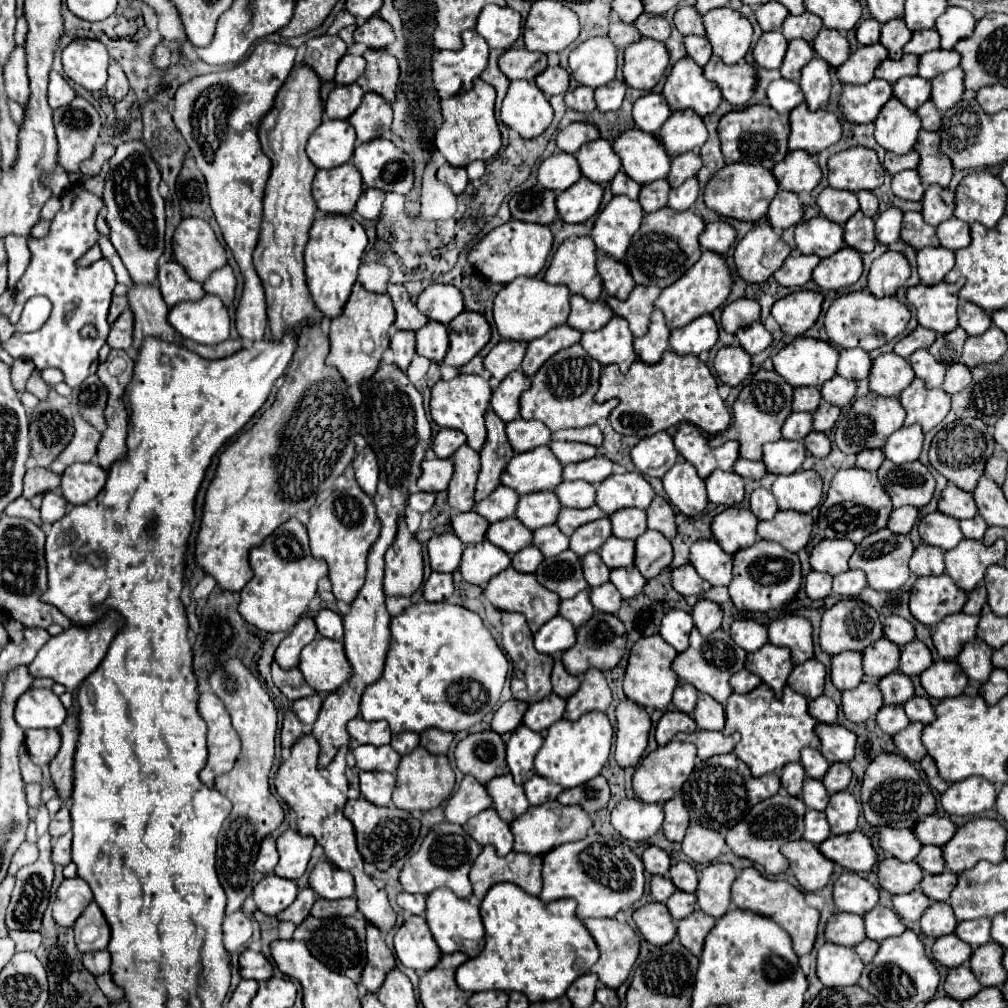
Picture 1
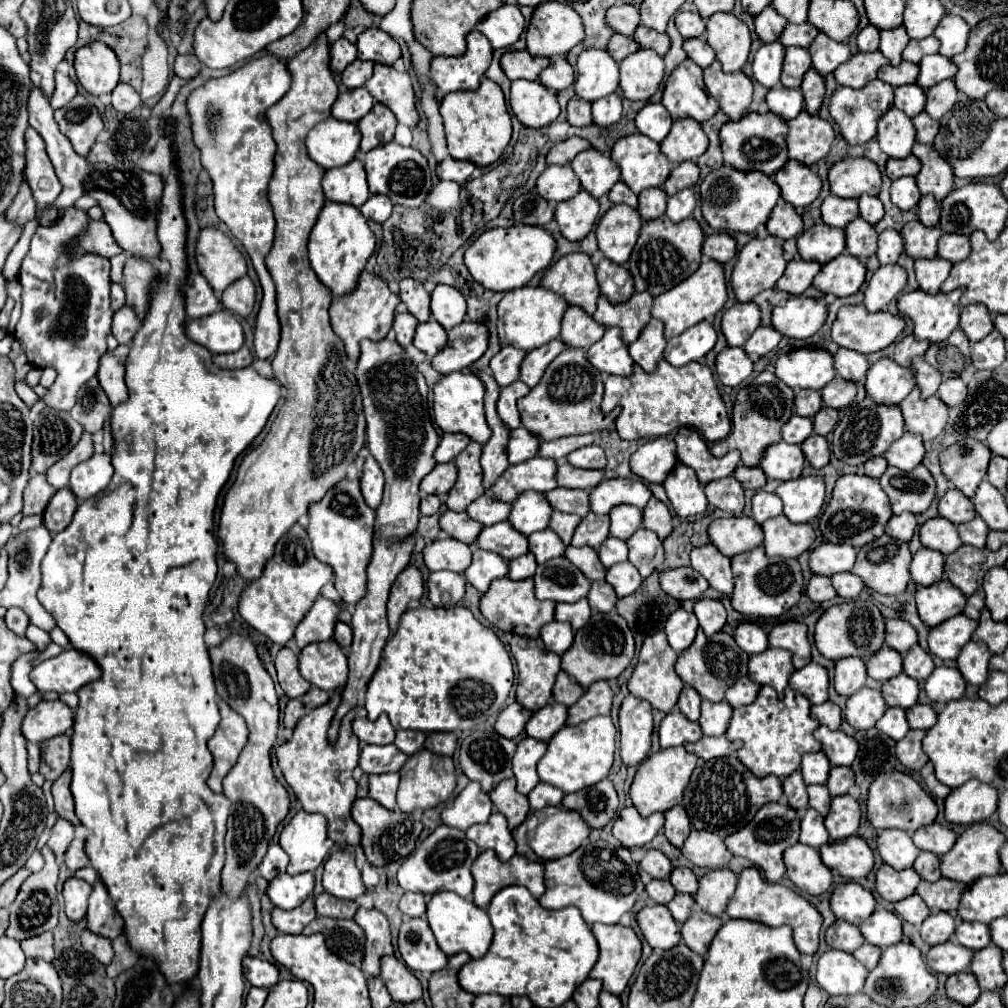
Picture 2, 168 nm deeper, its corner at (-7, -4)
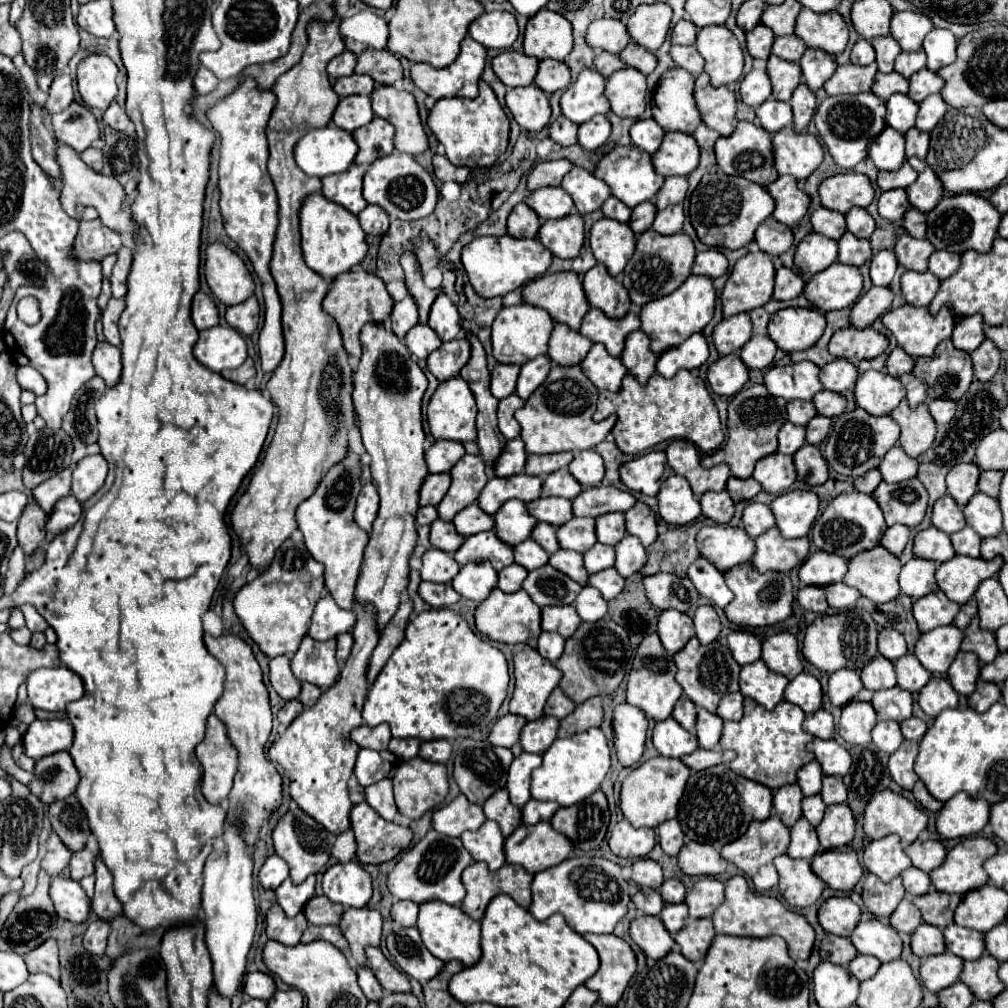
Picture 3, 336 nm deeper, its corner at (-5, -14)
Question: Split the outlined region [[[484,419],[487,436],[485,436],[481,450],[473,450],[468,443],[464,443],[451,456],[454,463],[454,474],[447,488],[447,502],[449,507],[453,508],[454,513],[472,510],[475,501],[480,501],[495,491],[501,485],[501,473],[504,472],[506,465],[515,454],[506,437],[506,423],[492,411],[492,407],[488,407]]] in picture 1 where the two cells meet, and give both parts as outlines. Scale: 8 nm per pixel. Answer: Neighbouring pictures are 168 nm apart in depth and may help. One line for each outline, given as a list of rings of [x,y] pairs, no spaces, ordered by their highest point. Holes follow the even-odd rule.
[[[488,407],[484,419],[487,436],[479,451],[480,473],[478,473],[475,486],[475,501],[489,496],[501,485],[501,473],[515,454],[506,437],[506,423],[492,411],[492,407]]]
[[[464,443],[451,459],[454,463],[454,474],[447,488],[447,502],[454,513],[467,512],[475,504],[475,486],[480,473],[479,451]]]

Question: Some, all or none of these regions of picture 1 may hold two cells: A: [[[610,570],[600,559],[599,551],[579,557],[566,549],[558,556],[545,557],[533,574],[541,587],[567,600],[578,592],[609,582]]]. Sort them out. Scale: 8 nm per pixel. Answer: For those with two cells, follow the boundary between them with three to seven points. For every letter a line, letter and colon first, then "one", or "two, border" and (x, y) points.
A: two, border (580, 557), (582, 574), (590, 587)

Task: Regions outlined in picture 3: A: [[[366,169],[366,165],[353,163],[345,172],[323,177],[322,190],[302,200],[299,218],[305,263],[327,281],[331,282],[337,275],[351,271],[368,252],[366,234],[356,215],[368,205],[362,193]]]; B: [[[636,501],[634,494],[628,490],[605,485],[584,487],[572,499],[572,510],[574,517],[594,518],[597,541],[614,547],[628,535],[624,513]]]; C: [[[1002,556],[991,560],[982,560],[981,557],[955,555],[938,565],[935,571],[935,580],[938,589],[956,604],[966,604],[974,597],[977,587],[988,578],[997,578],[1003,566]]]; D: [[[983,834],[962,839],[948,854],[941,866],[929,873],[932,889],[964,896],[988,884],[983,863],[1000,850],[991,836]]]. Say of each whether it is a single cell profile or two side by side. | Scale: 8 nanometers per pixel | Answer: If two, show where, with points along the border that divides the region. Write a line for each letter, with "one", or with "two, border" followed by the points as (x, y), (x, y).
A: two, border (320, 191), (325, 197), (342, 205), (355, 215)
B: two, border (623, 513), (608, 512), (594, 518)
C: one
D: one

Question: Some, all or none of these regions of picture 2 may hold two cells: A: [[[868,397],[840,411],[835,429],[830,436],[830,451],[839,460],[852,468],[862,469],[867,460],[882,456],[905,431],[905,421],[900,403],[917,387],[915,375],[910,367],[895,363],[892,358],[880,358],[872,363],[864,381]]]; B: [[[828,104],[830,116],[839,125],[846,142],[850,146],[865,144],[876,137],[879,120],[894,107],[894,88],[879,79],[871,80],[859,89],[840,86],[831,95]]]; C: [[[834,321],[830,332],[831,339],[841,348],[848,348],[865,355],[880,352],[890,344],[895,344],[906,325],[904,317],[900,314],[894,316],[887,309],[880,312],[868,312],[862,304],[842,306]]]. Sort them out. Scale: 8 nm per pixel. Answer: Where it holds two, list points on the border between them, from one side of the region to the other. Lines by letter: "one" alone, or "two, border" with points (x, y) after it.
A: two, border (868, 397), (870, 396), (878, 403), (899, 405)
B: one
C: one

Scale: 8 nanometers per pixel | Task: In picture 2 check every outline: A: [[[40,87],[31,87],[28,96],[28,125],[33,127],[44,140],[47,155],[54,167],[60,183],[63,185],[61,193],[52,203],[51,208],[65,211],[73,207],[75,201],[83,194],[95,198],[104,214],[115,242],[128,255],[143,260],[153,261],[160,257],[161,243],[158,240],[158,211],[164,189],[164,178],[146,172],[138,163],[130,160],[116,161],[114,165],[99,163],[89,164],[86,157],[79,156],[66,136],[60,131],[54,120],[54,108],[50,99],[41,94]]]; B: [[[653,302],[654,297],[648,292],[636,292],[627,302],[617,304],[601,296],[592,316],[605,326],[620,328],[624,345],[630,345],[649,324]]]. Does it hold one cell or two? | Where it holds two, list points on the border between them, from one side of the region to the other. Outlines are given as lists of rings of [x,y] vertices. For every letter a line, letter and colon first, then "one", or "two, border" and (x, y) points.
A: one
B: one

